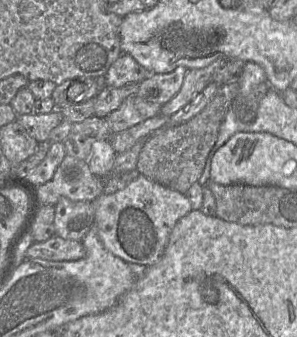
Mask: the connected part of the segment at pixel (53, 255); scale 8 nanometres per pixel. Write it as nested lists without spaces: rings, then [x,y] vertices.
[[[53,236],[44,242],[34,242],[26,252],[26,259],[47,261],[76,261],[86,255],[81,241],[66,240]]]

